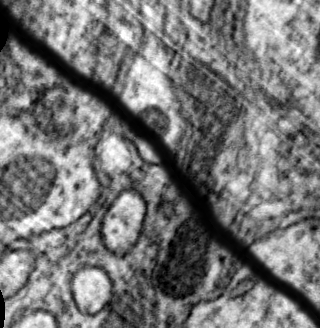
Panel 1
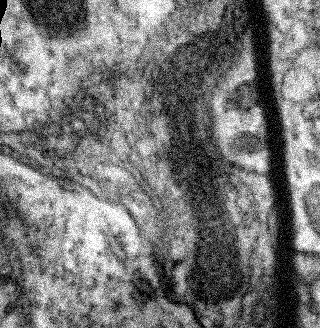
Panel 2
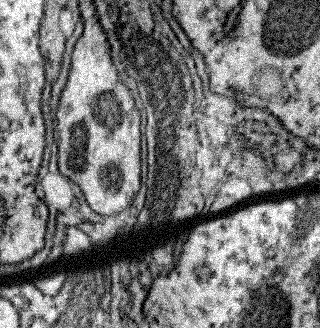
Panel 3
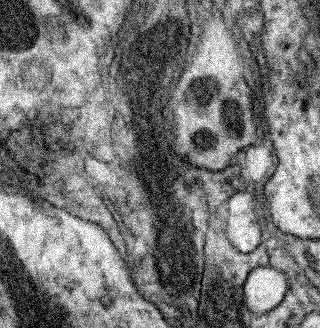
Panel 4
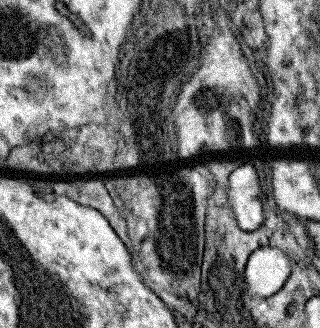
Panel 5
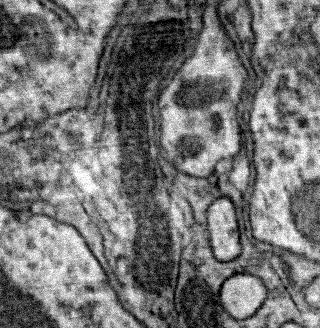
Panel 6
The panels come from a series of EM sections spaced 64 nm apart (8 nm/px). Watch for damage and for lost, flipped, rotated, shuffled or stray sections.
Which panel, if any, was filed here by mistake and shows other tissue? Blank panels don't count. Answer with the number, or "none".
none

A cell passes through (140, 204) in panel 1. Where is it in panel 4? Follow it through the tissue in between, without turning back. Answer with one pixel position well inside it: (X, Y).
(243, 229)

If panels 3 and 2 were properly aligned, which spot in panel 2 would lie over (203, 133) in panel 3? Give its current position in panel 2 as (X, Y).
(146, 122)

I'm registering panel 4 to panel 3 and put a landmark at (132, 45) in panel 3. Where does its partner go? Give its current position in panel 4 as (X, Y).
(166, 39)

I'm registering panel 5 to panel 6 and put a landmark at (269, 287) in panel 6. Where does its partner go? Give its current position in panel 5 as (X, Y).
(295, 259)

